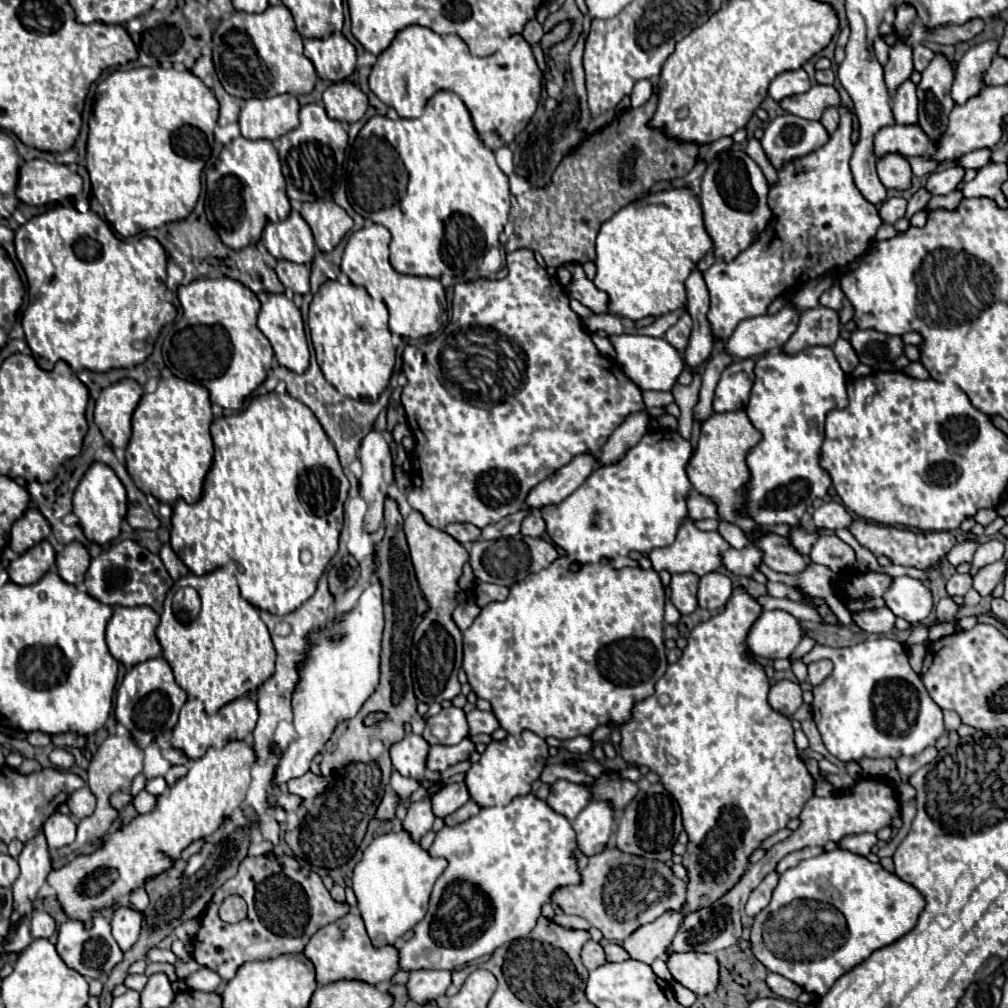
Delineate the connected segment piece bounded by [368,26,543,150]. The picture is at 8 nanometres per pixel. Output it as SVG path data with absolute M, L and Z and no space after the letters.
M407 26L395 36L391 46L377 56L377 62L371 68L371 74L368 77L368 84L369 88L375 92L375 96L383 104L393 106L401 118L419 118L423 114L425 102L439 90L455 92L467 106L473 126L479 138L483 140L483 144L491 150L499 150L511 144L517 138L517 134L521 134L529 124L529 120L533 118L543 92L543 72L533 56L531 44L521 34L509 36L507 40L503 40L499 52L491 56L471 56L467 44L459 36L453 36L453 34L439 36L425 26Z

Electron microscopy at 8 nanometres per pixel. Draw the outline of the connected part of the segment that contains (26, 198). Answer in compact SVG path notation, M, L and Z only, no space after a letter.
M29 160L21 166L17 198L31 206L47 202L67 202L83 190L83 180L65 164L51 164L47 160Z

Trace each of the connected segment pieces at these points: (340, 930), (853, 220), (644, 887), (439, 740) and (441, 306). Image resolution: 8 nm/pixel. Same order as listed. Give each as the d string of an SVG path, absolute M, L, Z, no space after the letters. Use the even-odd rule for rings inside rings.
M347 914L333 924L327 924L309 940L303 950L305 958L315 966L317 984L331 984L337 980L361 980L367 984L379 984L391 980L391 976L399 970L399 952L395 946L373 948L371 940L365 932L365 924L359 914Z
M843 104L837 110L841 120L829 142L777 170L777 182L769 186L767 198L773 218L759 234L759 240L735 260L717 260L703 272L711 294L707 320L715 338L727 340L741 320L767 314L769 304L777 296L793 292L799 284L829 272L839 274L875 240L883 222L877 208L855 188L849 170L853 154L853 114Z
M607 846L601 854L591 856L579 874L581 882L577 886L557 888L551 900L559 904L565 914L585 918L591 926L599 928L607 940L617 944L623 944L641 924L653 922L665 910L677 910L685 902L687 880L677 880L665 862L643 860L641 856L619 852L615 846Z
M443 708L437 716L427 718L423 738L429 744L459 744L469 734L469 726L465 720L463 708Z
M369 224L351 234L345 252L341 270L357 286L363 286L371 298L385 302L389 310L389 330L403 338L423 338L435 334L441 328L441 316L445 312L445 288L437 278L405 276L393 270L389 264L389 240L391 234L381 224Z

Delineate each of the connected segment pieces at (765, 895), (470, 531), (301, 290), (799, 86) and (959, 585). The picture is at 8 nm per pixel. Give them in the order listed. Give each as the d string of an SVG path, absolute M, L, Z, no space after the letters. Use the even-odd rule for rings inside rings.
M777 872L767 874L765 880L751 892L749 902L747 902L747 906L745 906L745 914L747 914L747 916L757 916L757 914L769 904L771 894L773 894L773 890L775 890L775 886L777 886L777 878L779 878Z
M449 524L445 528L457 542L461 542L464 548L469 551L473 542L481 538L481 530L475 528L473 524Z
M279 260L275 272L281 284L293 294L307 294L309 292L309 266L293 264L287 260Z
M799 68L799 70L789 70L789 72L777 74L769 84L769 96L775 102L779 102L785 96L801 94L801 92L807 92L809 88L811 88L809 76L803 68Z
M953 574L947 582L947 592L951 596L957 596L957 594L965 596L965 592L971 588L971 584L973 584L971 574Z

